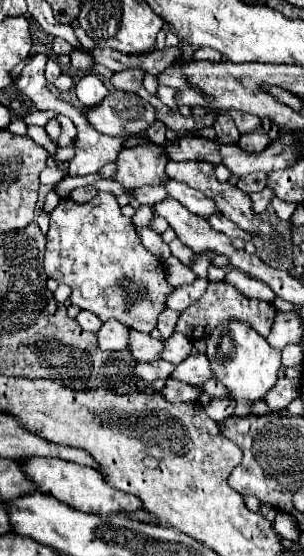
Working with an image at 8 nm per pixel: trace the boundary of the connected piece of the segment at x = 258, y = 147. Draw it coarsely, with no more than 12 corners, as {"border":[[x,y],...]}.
{"border":[[259,125],[241,135],[239,147],[263,151],[273,139]]}

